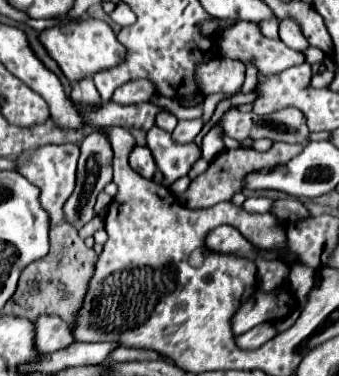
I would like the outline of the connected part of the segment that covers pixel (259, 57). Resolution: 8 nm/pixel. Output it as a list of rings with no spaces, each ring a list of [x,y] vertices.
[[[239,21],[231,29],[225,29],[217,37],[217,43],[219,43],[221,55],[225,55],[229,59],[235,59],[235,61],[241,61],[241,63],[255,63],[255,67],[257,67],[257,83],[261,83],[265,77],[277,75],[277,73],[281,73],[281,71],[285,71],[289,67],[301,65],[305,61],[303,53],[289,49],[281,39],[263,37],[259,33],[259,27],[255,23],[249,23],[249,21]]]

